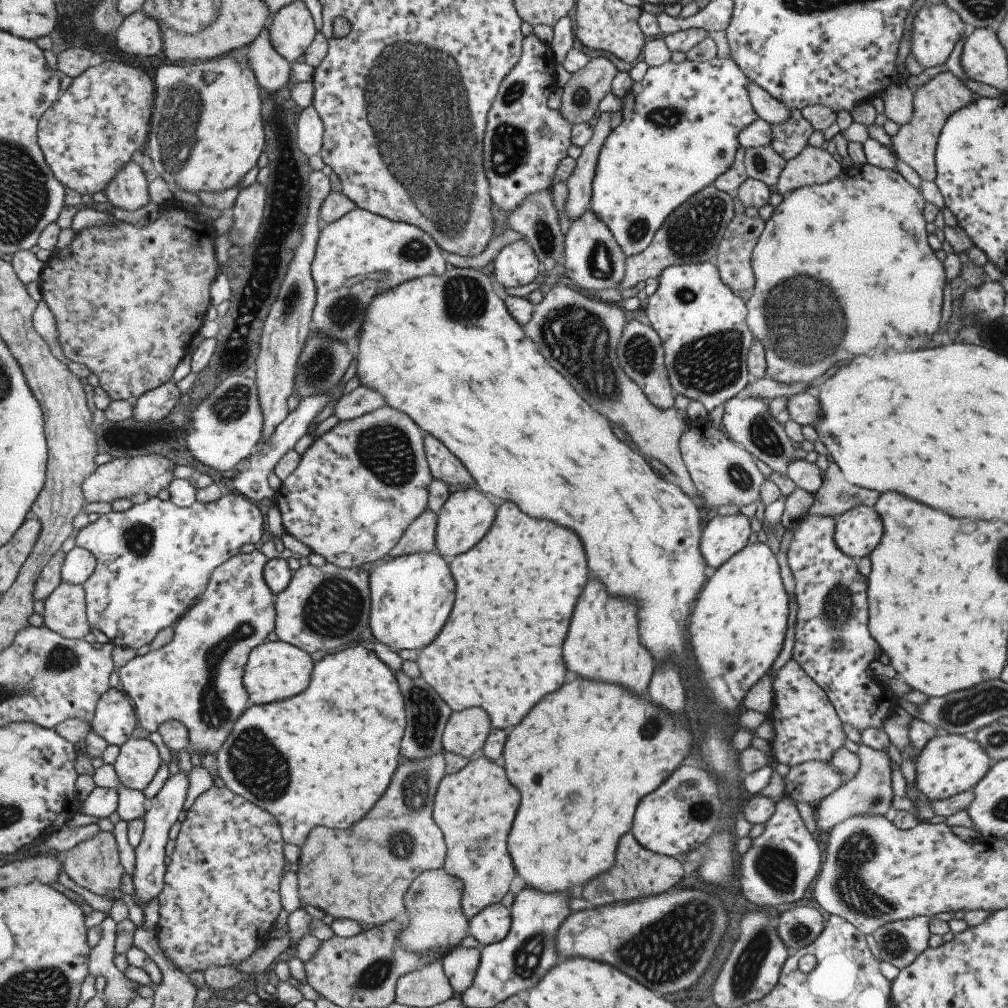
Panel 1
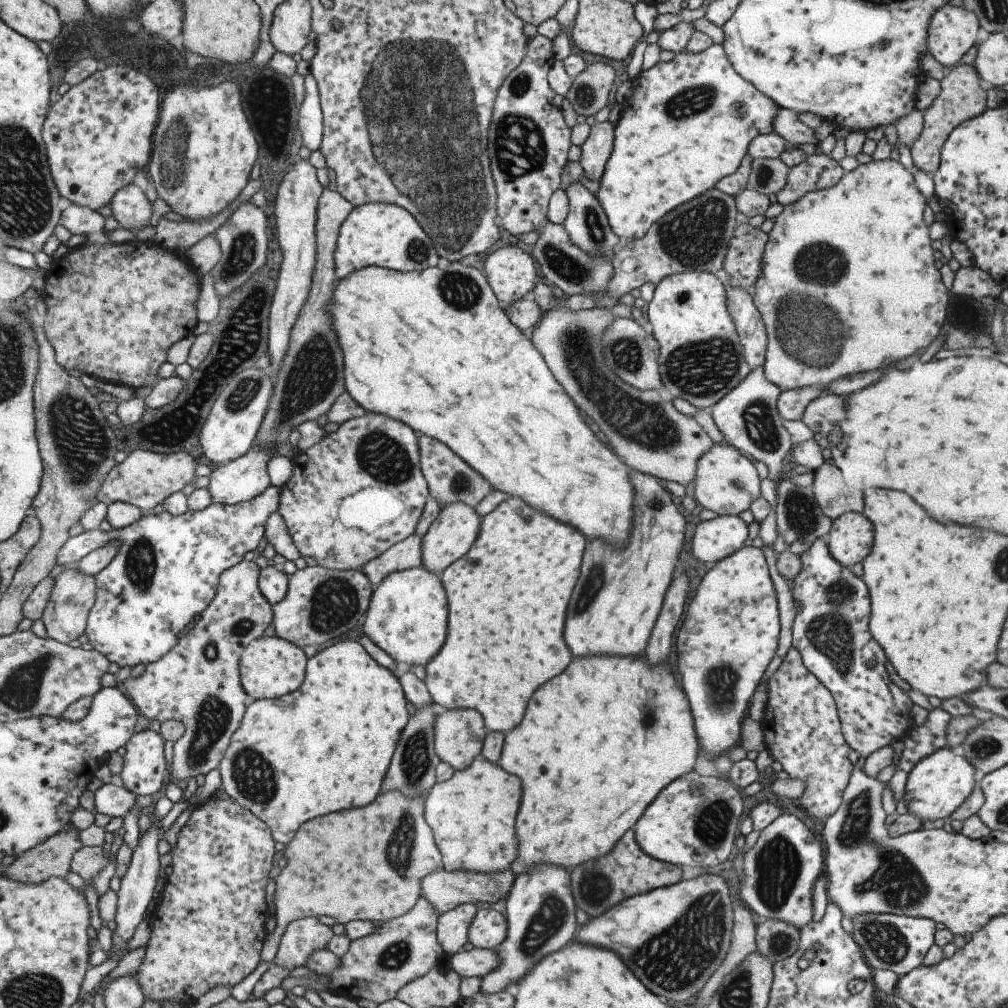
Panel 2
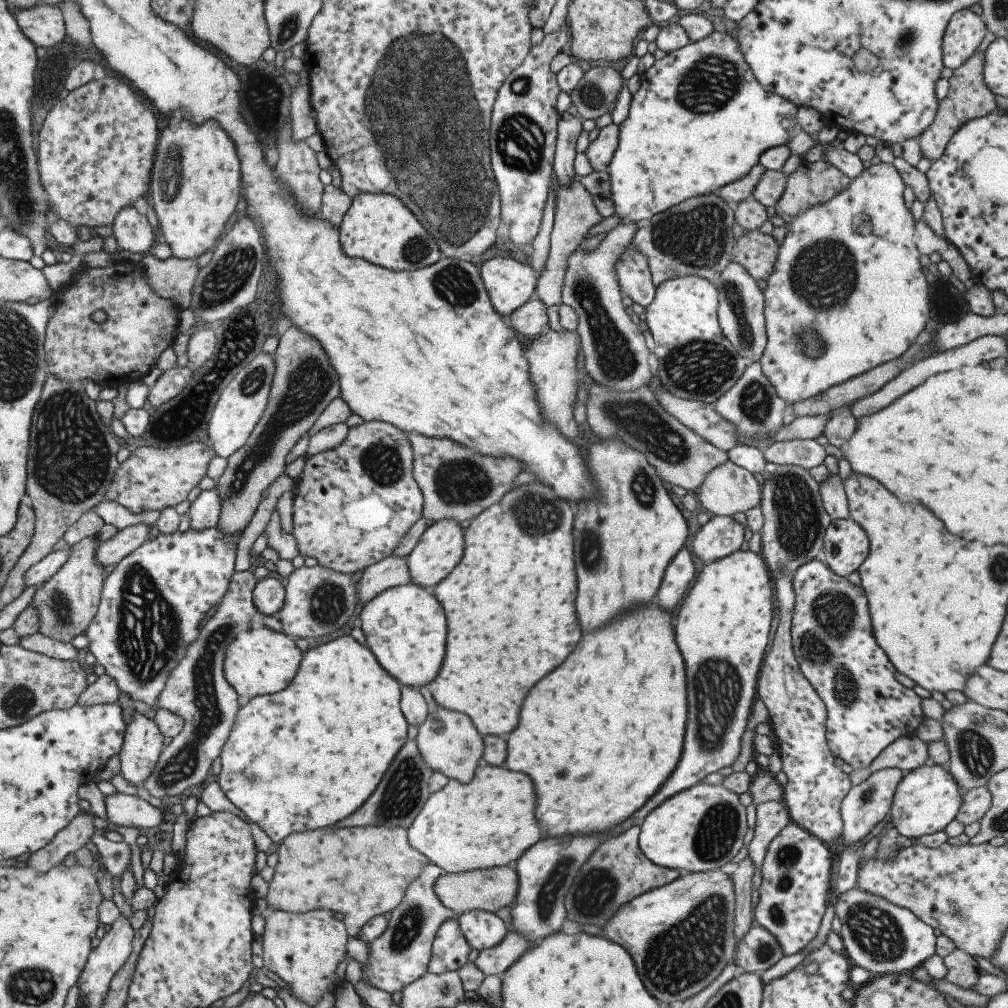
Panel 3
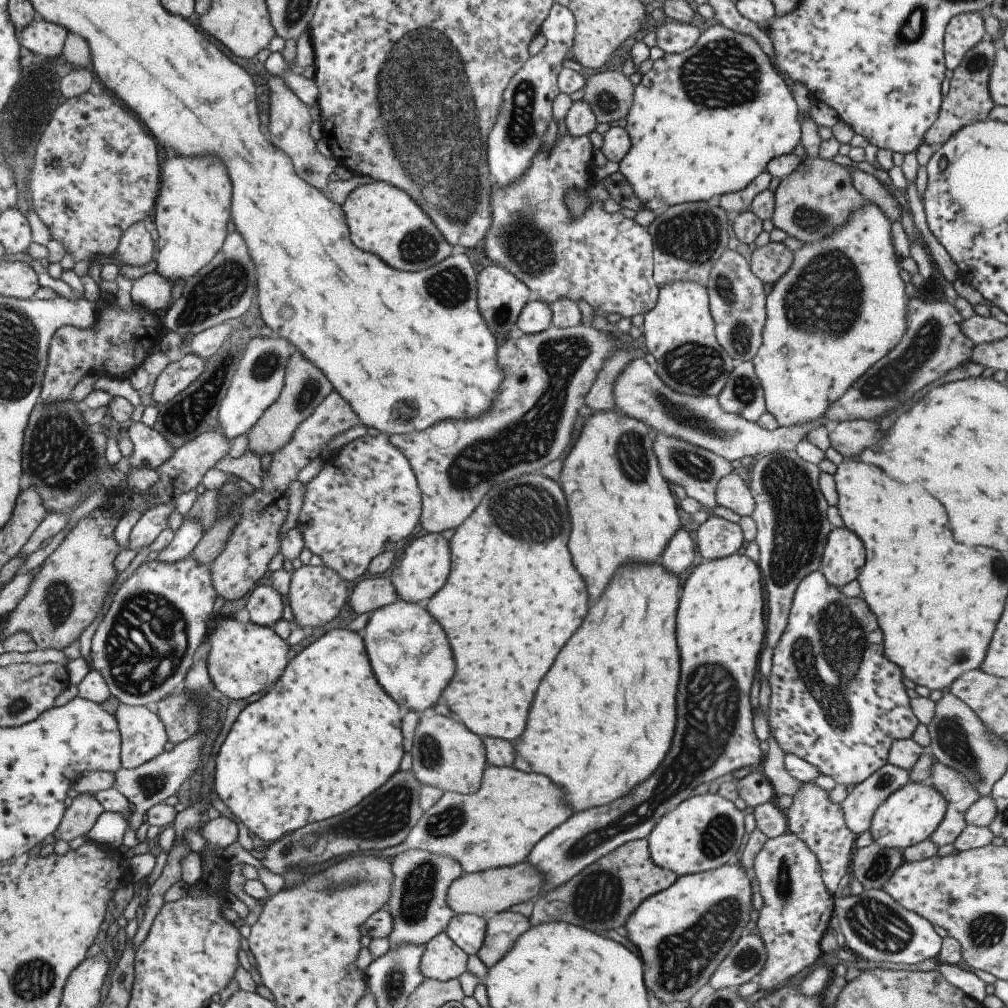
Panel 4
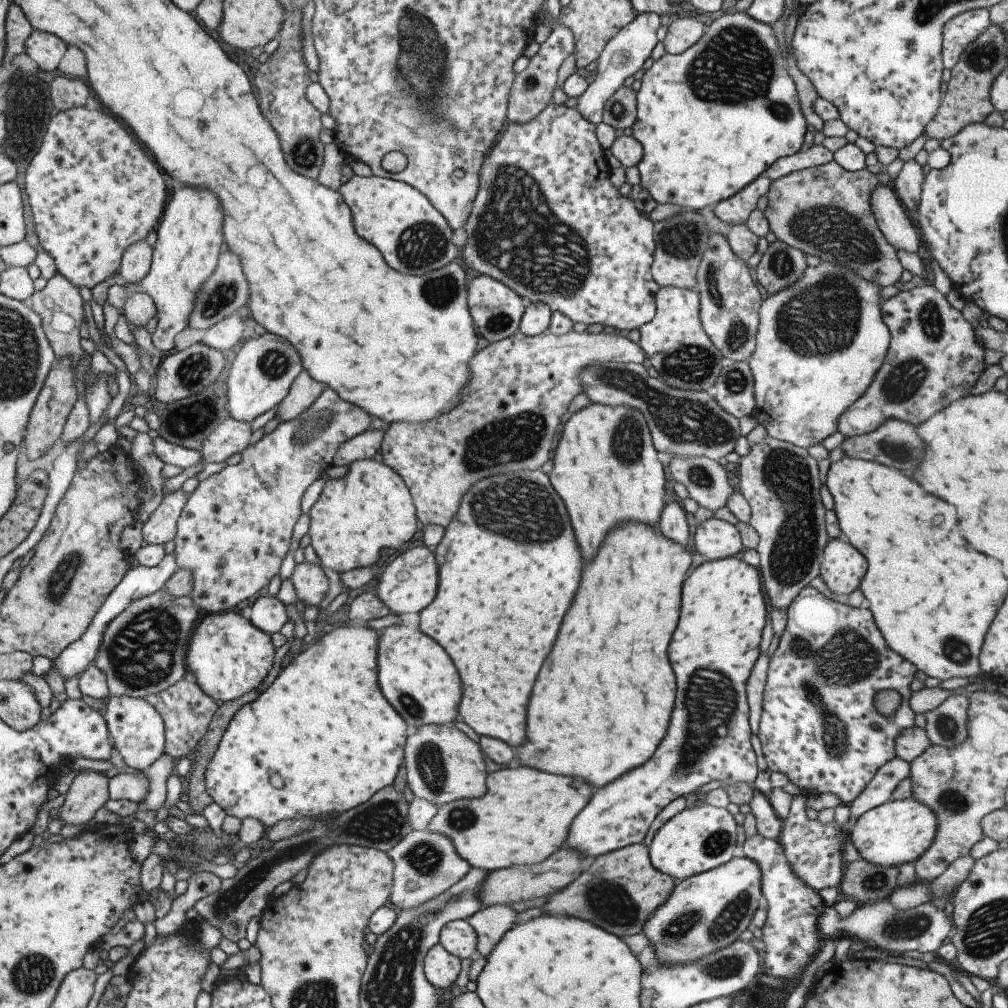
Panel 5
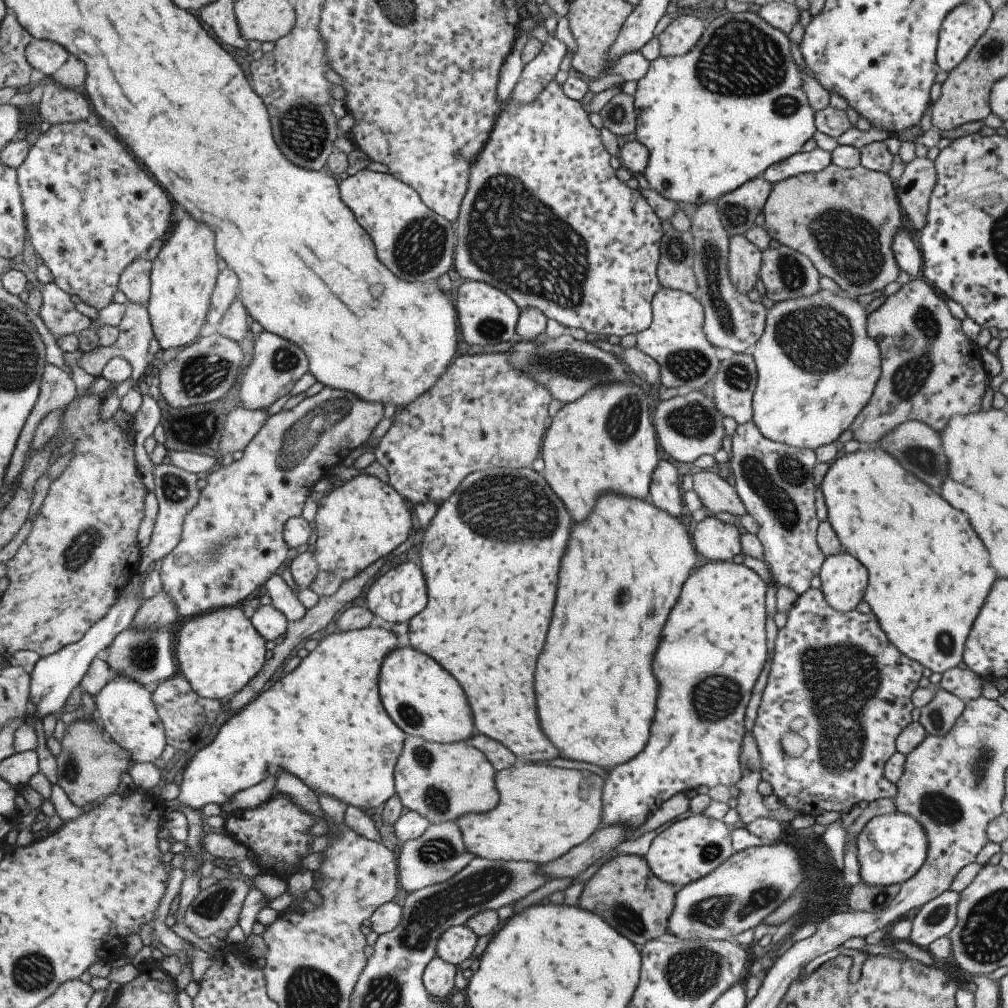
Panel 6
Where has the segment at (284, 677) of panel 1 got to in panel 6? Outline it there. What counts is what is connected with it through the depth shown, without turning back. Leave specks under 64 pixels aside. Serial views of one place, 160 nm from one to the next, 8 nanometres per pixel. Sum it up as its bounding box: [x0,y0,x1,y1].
[175,605,266,702]

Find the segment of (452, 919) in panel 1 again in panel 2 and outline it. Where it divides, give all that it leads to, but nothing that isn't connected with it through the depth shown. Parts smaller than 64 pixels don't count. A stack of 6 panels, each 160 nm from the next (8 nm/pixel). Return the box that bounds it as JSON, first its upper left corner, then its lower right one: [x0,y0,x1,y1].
[420,868,515,915]

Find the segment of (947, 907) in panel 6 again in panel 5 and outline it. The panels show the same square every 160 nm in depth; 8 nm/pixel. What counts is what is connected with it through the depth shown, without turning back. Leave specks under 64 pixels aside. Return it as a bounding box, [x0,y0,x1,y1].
[816,897,952,955]

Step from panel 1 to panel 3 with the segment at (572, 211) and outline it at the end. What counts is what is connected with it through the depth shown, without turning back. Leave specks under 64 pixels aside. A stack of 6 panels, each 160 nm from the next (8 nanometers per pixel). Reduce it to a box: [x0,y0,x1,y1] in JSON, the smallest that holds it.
[585,123,618,171]

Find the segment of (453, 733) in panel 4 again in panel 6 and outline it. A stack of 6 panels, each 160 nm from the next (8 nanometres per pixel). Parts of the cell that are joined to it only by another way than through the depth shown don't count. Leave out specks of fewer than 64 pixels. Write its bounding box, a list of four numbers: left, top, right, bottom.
[393,735,498,823]

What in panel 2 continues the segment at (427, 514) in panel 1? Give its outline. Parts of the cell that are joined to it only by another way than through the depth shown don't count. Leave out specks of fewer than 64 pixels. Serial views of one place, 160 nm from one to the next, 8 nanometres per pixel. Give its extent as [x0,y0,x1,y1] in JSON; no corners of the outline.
[361,532,421,590]

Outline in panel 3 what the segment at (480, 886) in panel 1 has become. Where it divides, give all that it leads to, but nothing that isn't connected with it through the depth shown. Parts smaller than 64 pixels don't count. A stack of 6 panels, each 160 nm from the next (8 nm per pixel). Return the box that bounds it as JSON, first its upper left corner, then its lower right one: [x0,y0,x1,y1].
[406,763,542,974]

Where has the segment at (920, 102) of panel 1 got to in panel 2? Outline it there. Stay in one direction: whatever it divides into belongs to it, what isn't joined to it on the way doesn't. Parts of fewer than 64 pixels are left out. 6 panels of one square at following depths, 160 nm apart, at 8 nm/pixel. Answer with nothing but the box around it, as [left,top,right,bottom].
[908,64,985,174]

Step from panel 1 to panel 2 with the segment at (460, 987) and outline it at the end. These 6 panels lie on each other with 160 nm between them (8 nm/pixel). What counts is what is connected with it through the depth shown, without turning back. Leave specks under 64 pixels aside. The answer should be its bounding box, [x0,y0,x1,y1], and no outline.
[448,947,500,977]

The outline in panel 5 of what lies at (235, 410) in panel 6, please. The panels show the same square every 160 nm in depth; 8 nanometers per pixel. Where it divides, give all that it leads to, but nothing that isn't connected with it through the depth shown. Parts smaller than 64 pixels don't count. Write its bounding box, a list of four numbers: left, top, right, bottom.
[199,417,251,462]

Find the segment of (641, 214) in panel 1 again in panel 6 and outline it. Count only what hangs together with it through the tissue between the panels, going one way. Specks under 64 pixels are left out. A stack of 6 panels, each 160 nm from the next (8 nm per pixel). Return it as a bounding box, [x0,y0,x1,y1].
[633,12,815,206]

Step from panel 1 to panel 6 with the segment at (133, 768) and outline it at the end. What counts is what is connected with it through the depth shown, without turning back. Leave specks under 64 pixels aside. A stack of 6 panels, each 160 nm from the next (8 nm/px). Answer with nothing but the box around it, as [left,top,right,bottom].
[93,674,166,764]

